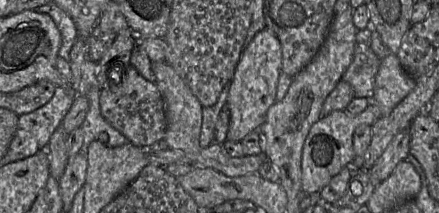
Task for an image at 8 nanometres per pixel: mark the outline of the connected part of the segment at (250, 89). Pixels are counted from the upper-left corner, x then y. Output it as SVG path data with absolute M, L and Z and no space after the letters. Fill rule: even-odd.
M264 28L244 48L230 84L226 107L229 111L227 140L241 142L253 131L259 131L269 108L276 102L278 79L282 72L282 48L275 33Z

